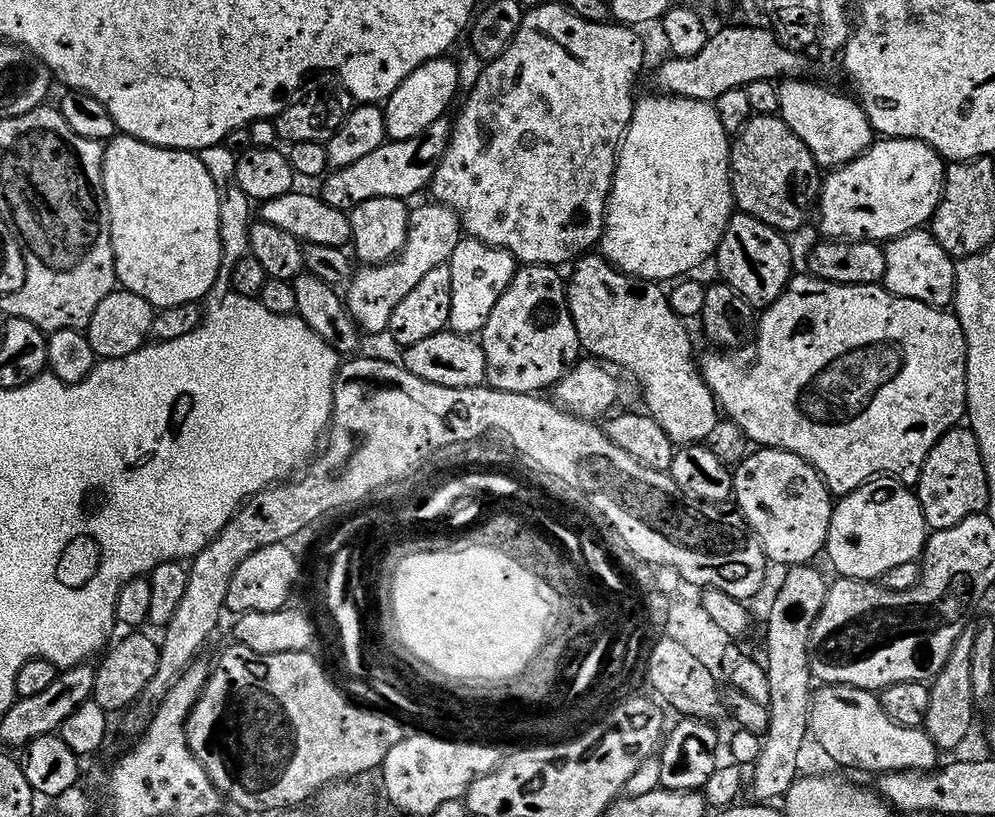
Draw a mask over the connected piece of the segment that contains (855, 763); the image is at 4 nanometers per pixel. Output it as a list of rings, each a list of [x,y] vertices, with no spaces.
[[[854,688],[854,702],[839,703],[831,707],[831,718],[814,720],[818,738],[828,748],[836,768],[860,770],[881,774],[886,772],[931,771],[937,762],[940,749],[925,729],[902,727],[881,710],[875,693]]]

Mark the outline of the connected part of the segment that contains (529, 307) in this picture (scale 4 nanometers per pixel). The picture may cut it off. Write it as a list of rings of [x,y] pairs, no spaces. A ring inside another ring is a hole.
[[[528,266],[520,270],[487,316],[483,339],[493,340],[504,351],[500,361],[491,365],[487,379],[498,391],[543,393],[543,388],[559,385],[581,359],[578,330],[568,307],[566,280],[556,272],[559,271],[552,266]]]

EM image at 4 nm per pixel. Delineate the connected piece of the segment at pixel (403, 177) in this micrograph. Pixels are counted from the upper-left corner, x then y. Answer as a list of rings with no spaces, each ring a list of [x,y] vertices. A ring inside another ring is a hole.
[[[442,117],[432,126],[423,137],[424,145],[420,148],[420,160],[404,160],[403,152],[405,145],[400,142],[389,146],[383,146],[376,152],[361,155],[360,160],[344,176],[341,184],[332,184],[328,188],[327,203],[331,207],[343,209],[345,206],[355,206],[364,200],[376,199],[379,196],[407,197],[407,192],[420,192],[429,187],[434,179],[433,165],[444,156],[451,140],[452,124],[447,117]]]

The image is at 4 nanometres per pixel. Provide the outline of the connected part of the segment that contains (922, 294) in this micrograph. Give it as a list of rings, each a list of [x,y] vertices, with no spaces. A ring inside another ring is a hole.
[[[927,231],[911,232],[909,236],[891,241],[884,257],[886,270],[882,284],[889,292],[907,300],[922,301],[931,308],[946,310],[952,306],[954,314],[959,312],[960,304],[953,304],[957,265]]]

